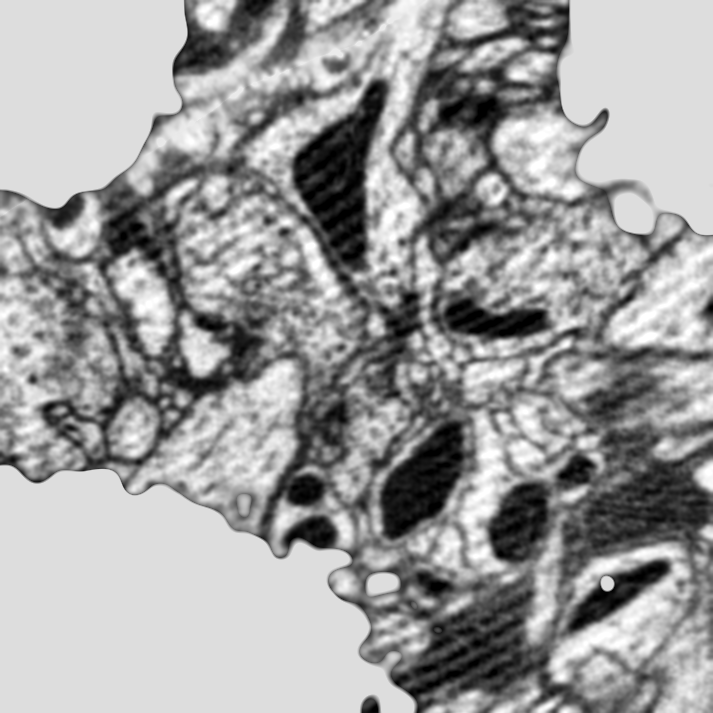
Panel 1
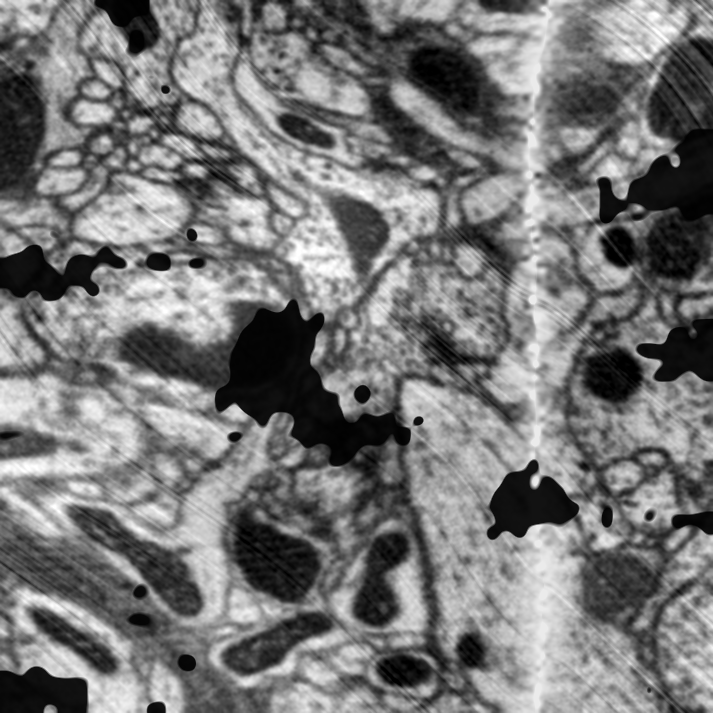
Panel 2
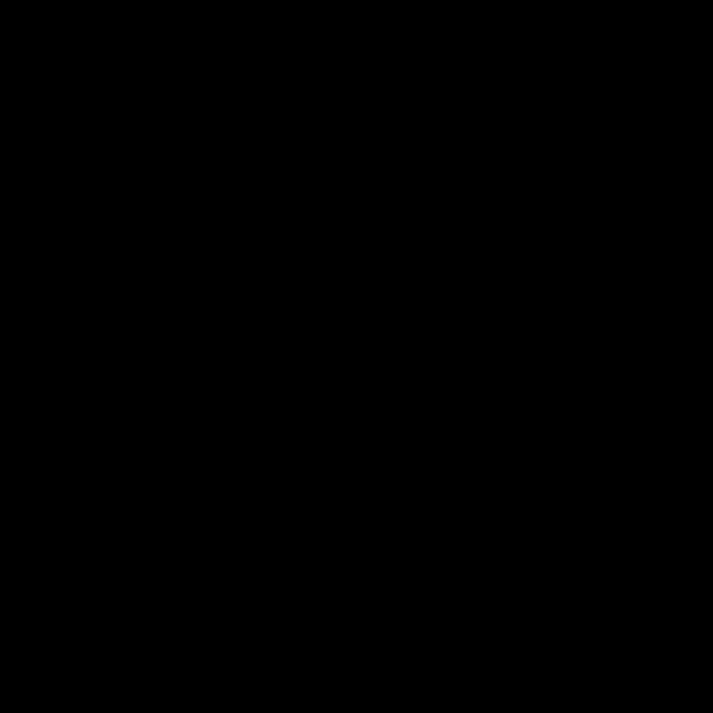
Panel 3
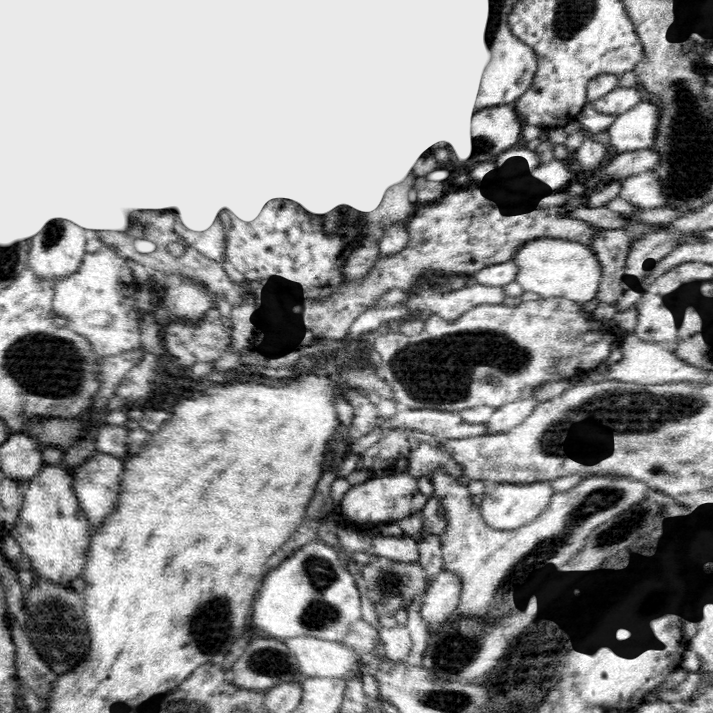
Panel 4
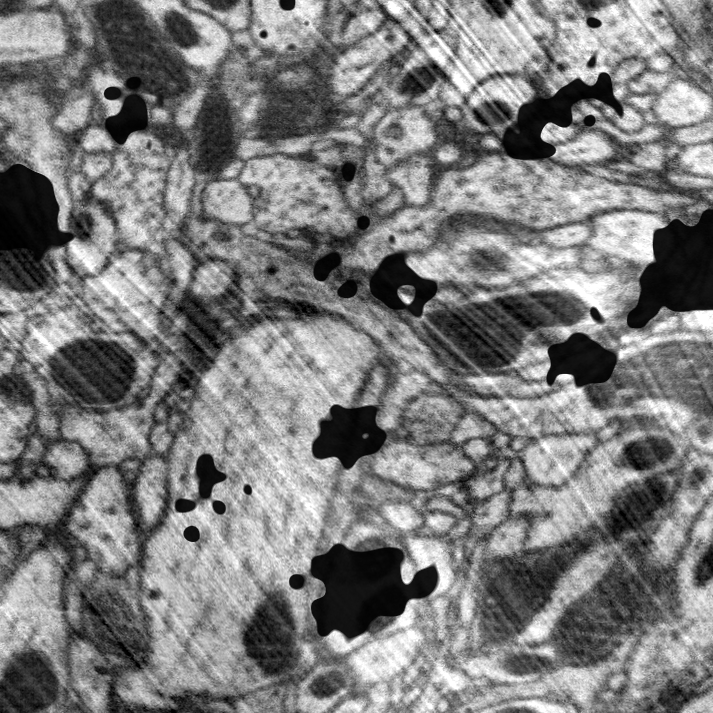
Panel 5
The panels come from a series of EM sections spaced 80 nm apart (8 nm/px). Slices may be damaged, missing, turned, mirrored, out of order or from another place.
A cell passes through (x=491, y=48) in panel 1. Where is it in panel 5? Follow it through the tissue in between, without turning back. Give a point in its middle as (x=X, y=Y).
(x=549, y=131)

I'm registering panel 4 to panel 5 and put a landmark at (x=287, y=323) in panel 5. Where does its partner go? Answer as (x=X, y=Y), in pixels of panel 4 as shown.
(x=270, y=372)

